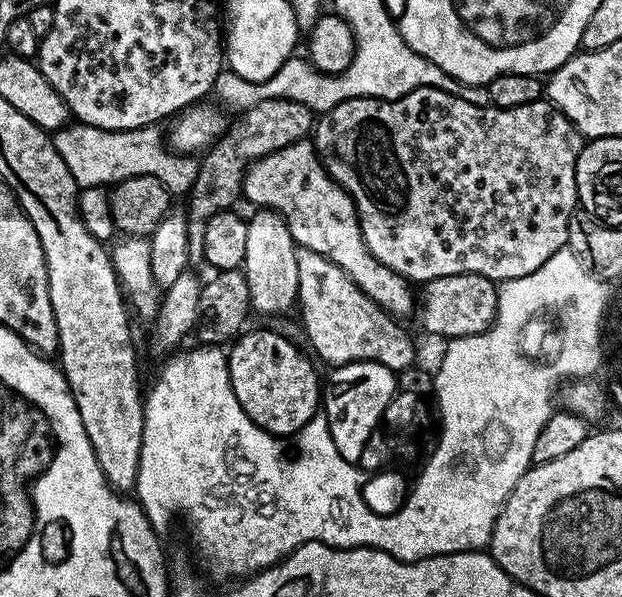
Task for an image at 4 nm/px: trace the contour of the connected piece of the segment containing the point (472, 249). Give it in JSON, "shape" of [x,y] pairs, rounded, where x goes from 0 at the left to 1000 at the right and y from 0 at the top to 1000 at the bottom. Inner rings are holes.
{"shape":[[[670,142],[658,157],[635,171],[624,171],[617,164],[564,164],[547,171],[526,191],[513,193],[505,211],[508,255],[514,260],[514,270],[521,273],[527,293],[566,330],[588,415],[598,424],[601,436],[621,442],[621,449],[640,456],[640,462],[654,466],[662,476],[680,476],[699,466],[732,459],[781,462],[802,476],[814,469],[852,462],[852,456],[871,449],[871,442],[878,442],[878,436],[884,436],[891,422],[908,417],[913,409],[916,362],[929,348],[926,276],[941,236],[939,226],[926,219],[920,203],[879,168],[802,184],[789,174],[756,174],[751,164],[730,161],[706,142]]]}

